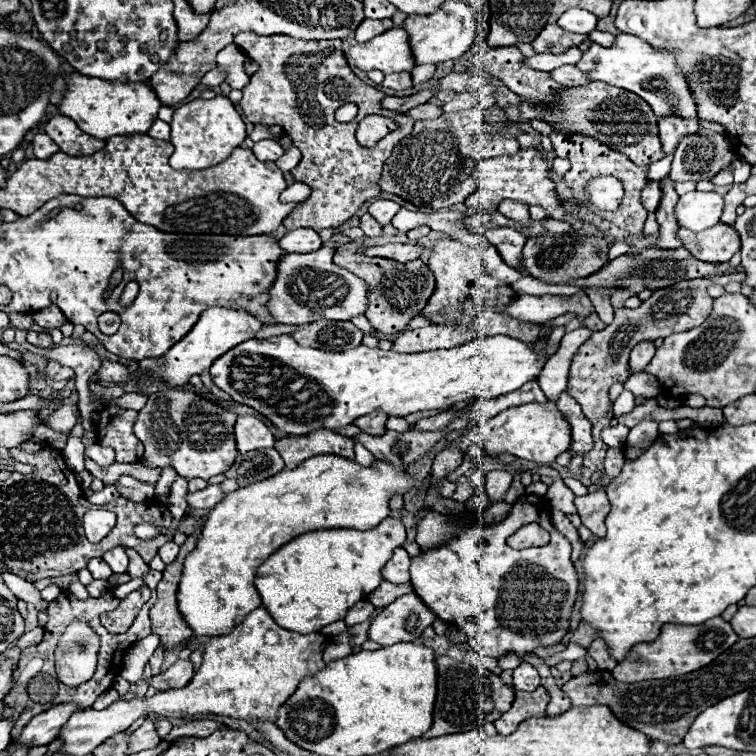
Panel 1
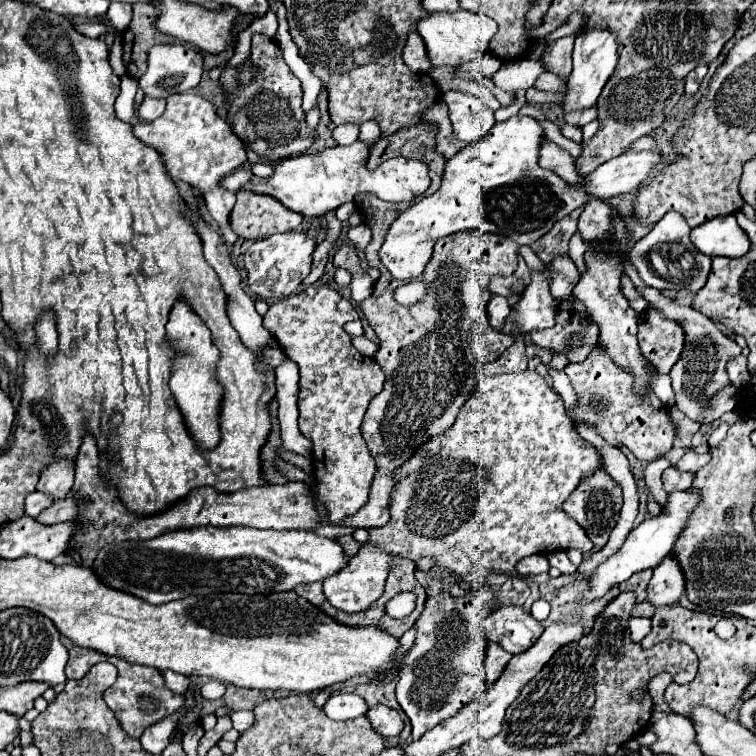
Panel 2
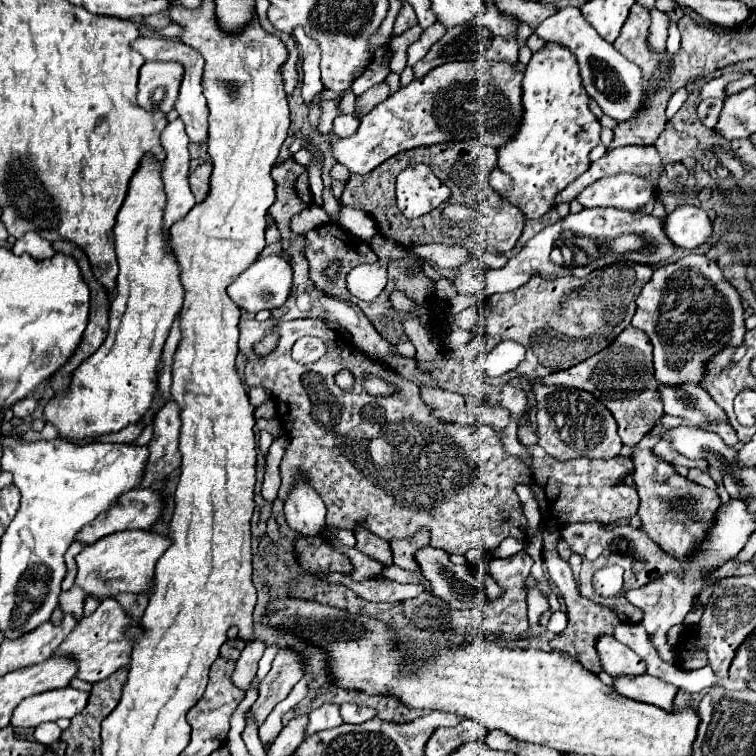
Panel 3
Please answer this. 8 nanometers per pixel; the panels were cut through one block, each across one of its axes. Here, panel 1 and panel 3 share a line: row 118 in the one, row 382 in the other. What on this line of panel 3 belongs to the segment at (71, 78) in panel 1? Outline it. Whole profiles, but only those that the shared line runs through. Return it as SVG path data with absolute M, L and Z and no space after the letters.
M154 156L142 160L116 216L114 250L120 274L116 296L110 304L108 336L104 344L76 368L68 392L56 394L44 408L46 422L60 430L62 440L82 440L118 432L128 424L136 424L152 404L156 392L156 366L184 298L180 266L174 256L166 252L162 240L166 194L160 168L162 162L154 160Z

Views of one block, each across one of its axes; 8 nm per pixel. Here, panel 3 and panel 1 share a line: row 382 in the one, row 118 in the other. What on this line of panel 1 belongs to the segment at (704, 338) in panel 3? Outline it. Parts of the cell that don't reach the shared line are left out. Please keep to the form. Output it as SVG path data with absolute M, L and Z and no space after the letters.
M664 116L658 118L658 128L660 128L660 140L662 140L662 148L664 152L674 152L674 148L682 142L682 138L694 134L700 130L700 120L686 120L686 118L678 118L678 116Z

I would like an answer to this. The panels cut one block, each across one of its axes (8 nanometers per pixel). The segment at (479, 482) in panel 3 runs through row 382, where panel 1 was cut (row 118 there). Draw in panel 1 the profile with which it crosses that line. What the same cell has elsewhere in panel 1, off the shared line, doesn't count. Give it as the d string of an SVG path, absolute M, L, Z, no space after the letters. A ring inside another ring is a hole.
M242 32L234 36L234 44L242 48L246 56L260 64L260 70L250 78L240 102L244 116L254 124L282 126L292 144L302 152L300 164L292 170L296 182L312 186L308 200L300 202L282 222L288 230L312 228L316 232L324 228L338 228L352 218L358 208L380 194L378 180L382 178L382 164L390 156L392 148L412 132L414 118L382 108L384 92L366 86L354 70L344 62L342 40L300 40L284 34L258 36L254 32ZM342 104L356 104L358 116L352 122L338 122L334 118L336 108ZM368 114L380 114L400 124L386 140L380 140L376 148L362 148L356 142L358 122Z

